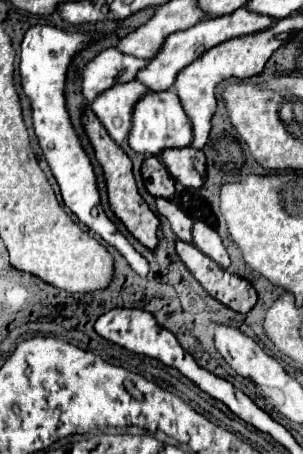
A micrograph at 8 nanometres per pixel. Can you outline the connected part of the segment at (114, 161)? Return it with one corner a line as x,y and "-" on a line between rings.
86,108
82,112
82,124
84,124
84,132
94,148
94,154
96,154
96,160
98,164
102,166
104,170
104,178
106,178
106,188
108,188
108,200
110,200
110,208
112,212
122,220
122,224
126,226
126,230
136,238
140,240
146,248
154,248
156,246
156,232
158,232
158,218
156,214
148,208
148,204
142,200
138,188
136,188
136,182
134,182
134,176
132,176
132,162
130,158
126,156
126,152
110,140
108,132
104,132
104,126
100,124
100,120
96,120
94,112
90,108

